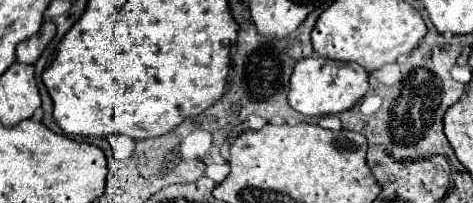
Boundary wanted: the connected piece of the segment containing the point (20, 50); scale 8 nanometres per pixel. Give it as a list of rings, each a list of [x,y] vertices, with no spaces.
[[[44,23],[36,35],[28,37],[26,41],[22,41],[16,47],[16,63],[24,63],[24,65],[36,63],[36,59],[40,57],[44,47],[50,43],[54,33],[56,33],[56,25],[54,23]]]

